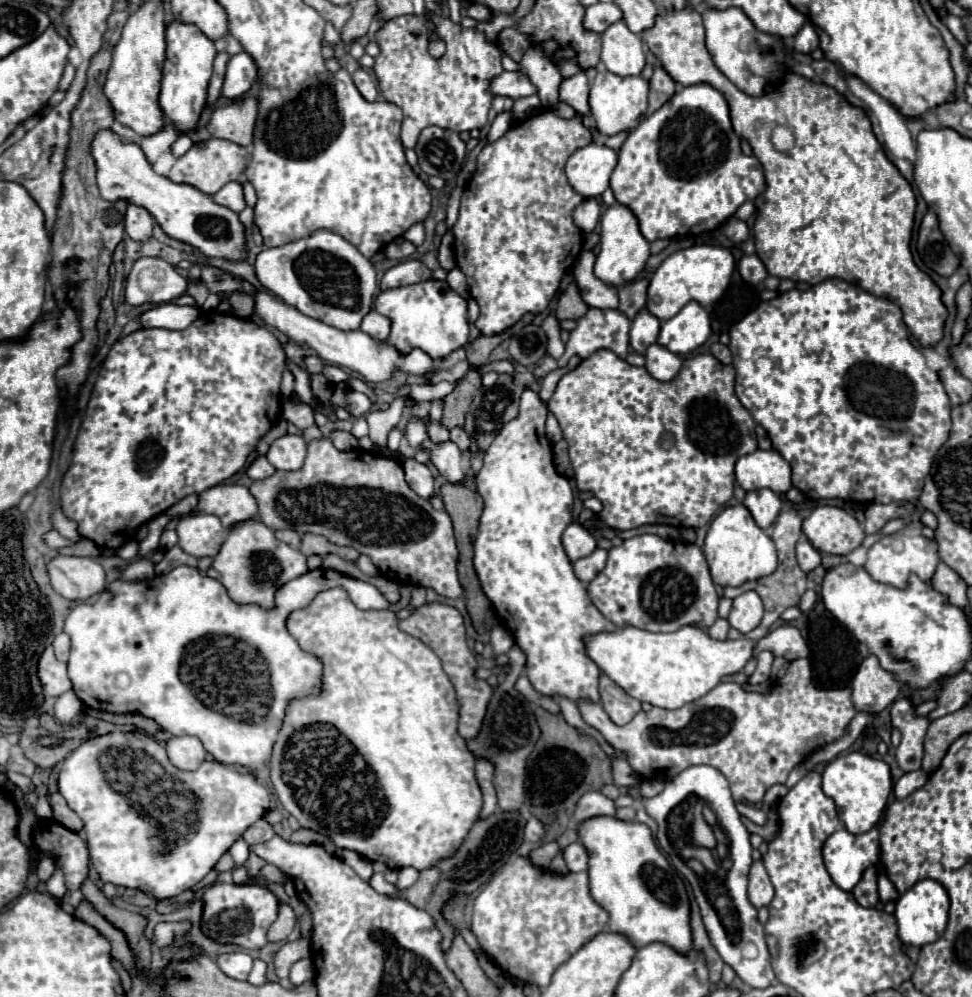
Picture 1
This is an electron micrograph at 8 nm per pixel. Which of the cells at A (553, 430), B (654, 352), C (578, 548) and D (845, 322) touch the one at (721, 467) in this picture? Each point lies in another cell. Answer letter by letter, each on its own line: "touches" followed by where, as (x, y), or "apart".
A: touches (558, 423)
B: touches (659, 379)
C: touches (590, 532)
D: touches (738, 397)

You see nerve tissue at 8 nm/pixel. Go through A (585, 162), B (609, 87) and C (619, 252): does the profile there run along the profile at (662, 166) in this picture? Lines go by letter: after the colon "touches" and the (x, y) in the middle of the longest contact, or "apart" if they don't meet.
A: touches (613, 169)
B: touches (638, 124)
C: touches (636, 221)

